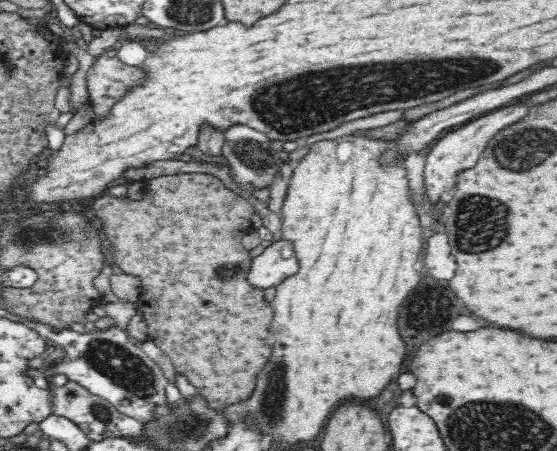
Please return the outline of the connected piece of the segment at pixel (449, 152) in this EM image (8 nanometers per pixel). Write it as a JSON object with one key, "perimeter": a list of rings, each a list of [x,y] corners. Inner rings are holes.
{"perimeter":[[[517,103],[517,105],[509,105],[509,107],[502,107],[499,110],[486,113],[481,117],[476,117],[474,120],[467,122],[466,124],[458,126],[454,130],[451,130],[443,138],[437,141],[433,150],[429,151],[429,157],[427,157],[424,167],[424,180],[426,185],[426,195],[429,203],[435,206],[438,203],[439,195],[443,191],[447,191],[449,185],[455,183],[455,177],[459,171],[463,169],[469,169],[477,163],[479,155],[483,153],[485,149],[485,143],[497,133],[501,131],[503,127],[511,125],[511,123],[517,123],[521,121],[523,117],[527,115],[527,107]]]}

